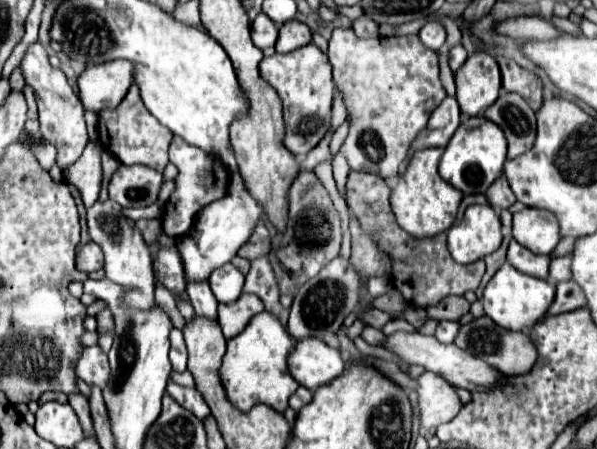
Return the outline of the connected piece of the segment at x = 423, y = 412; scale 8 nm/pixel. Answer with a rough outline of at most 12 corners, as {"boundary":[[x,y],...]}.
{"boundary":[[434,373],[418,379],[420,427],[430,431],[462,407],[454,387]]}

